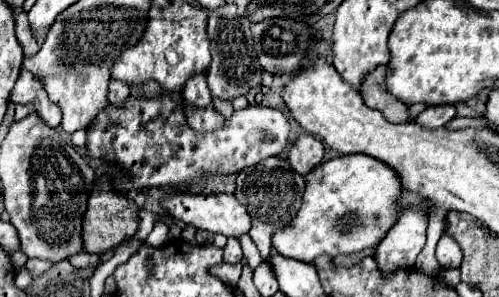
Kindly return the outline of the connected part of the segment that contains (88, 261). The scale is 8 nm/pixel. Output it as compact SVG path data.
M85 251L73 255L68 259L76 268L96 268L99 264L100 256L98 254L91 254Z

